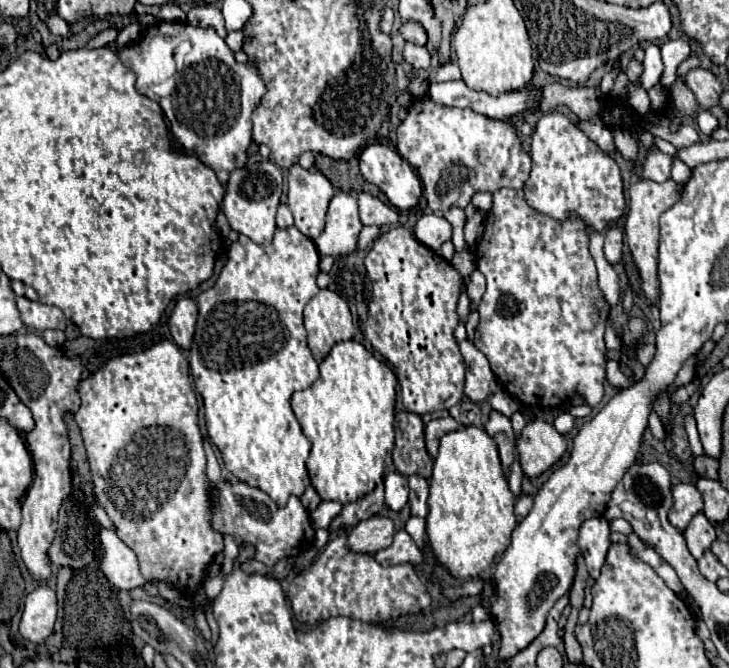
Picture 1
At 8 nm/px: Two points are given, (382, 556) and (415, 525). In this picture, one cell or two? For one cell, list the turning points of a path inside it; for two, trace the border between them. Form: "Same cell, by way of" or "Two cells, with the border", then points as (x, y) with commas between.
Two cells, with the border (403, 529), (409, 533), (415, 545), (427, 553)

